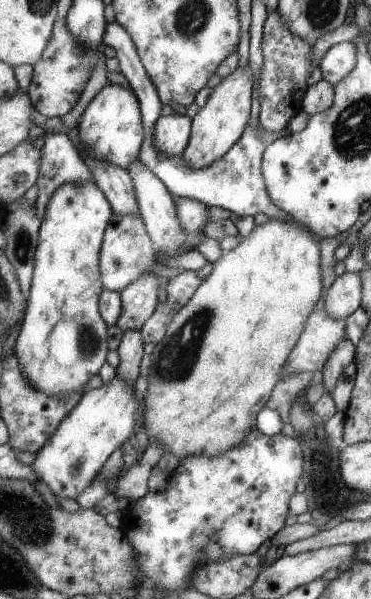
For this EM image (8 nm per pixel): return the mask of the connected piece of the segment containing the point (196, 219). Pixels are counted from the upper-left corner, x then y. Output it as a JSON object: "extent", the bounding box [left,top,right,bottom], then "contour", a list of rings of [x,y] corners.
{"extent":[175,197,209,252],"contour":[[[187,197],[178,198],[175,204],[179,222],[188,234],[186,252],[196,250],[196,246],[207,237],[203,232],[203,226],[209,222],[209,207],[205,203]]]}

